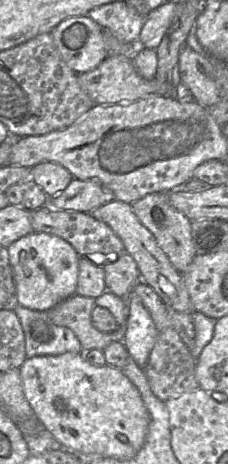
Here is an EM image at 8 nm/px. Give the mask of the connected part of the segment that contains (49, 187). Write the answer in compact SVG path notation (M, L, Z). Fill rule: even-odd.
M55 162L36 164L31 168L31 176L48 197L55 196L65 190L73 179L73 175L64 166Z

